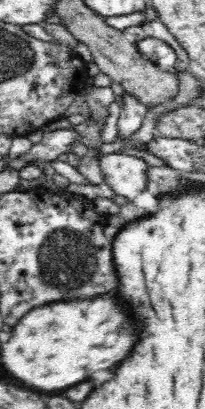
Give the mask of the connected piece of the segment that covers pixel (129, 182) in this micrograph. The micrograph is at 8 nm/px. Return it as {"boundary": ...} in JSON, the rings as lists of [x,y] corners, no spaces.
{"boundary":[[[110,153],[110,155],[102,156],[99,162],[103,181],[112,189],[114,195],[122,195],[129,202],[132,202],[141,191],[146,189],[146,176],[144,176],[144,173],[146,173],[147,163],[144,160],[118,155],[118,153]]]}

